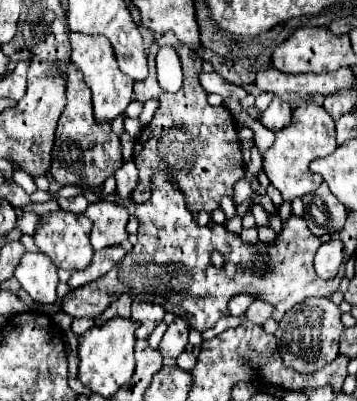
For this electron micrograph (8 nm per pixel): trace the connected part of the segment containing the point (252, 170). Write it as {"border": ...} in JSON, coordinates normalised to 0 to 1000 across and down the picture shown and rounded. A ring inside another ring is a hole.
{"border":[[[709,367],[709,372],[703,372],[703,406],[692,411],[686,446],[692,446],[692,451],[714,446],[714,441],[725,436],[725,426],[731,426],[731,387],[725,387],[725,377]]]}

